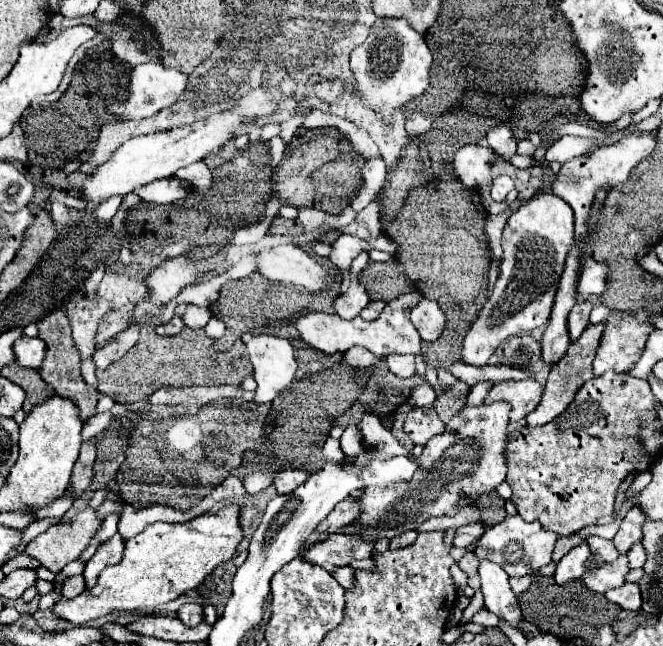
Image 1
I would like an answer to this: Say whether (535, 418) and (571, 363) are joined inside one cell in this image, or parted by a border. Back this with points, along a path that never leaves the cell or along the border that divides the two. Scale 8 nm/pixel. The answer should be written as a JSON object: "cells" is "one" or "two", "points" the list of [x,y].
{"cells":"one","points":[[558,386]]}

